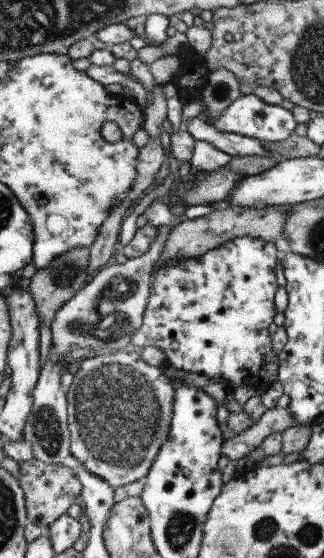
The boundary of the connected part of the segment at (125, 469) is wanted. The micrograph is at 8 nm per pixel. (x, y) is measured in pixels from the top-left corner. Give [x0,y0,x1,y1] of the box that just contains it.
[68,349,176,488]

